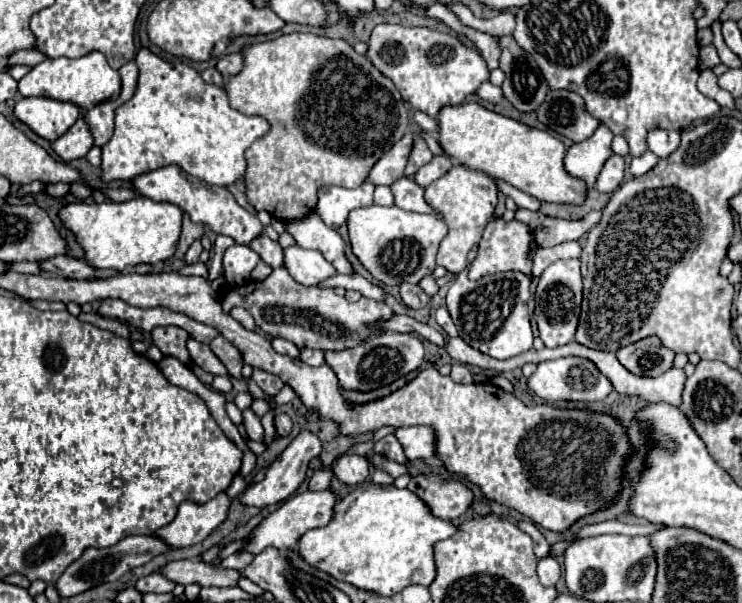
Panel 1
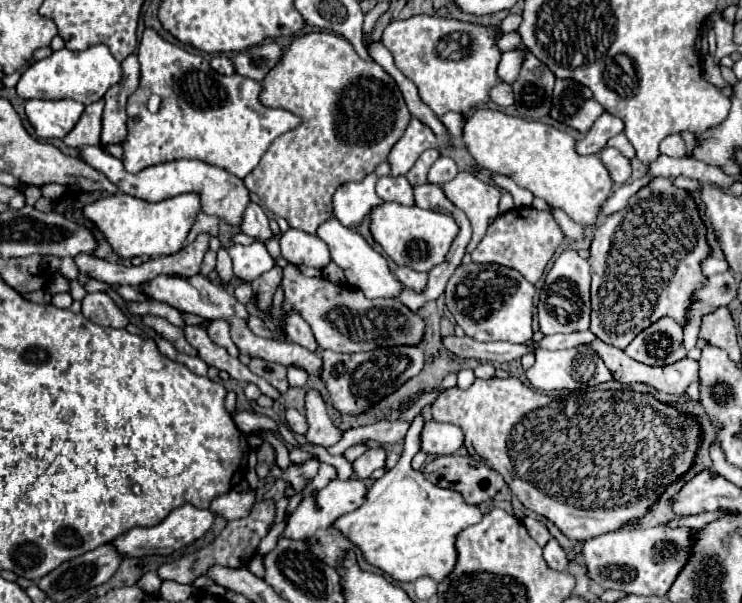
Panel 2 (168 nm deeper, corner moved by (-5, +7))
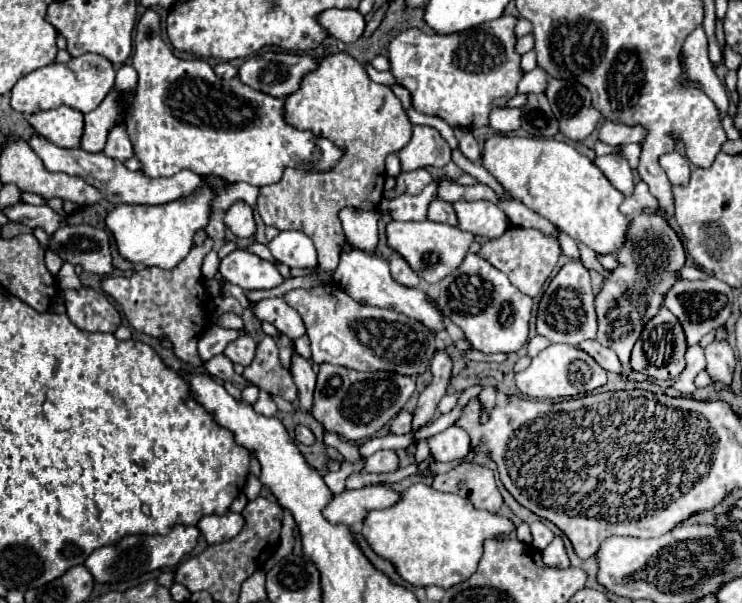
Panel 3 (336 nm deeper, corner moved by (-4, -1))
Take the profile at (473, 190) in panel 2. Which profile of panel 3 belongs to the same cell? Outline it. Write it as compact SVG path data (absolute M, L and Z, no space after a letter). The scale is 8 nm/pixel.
M486 200L456 202L454 210L458 214L458 226L474 236L486 236L494 240L510 228L506 214L496 204Z

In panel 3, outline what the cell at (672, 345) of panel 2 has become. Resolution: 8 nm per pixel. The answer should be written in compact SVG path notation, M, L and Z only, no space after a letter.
M660 306L660 312L652 320L648 320L648 324L644 326L644 332L640 334L640 340L634 344L630 366L636 372L650 376L654 380L672 380L678 374L682 374L686 366L684 364L686 348L688 344L684 340L684 330L680 328L680 322L676 320L676 316L672 316L672 312L668 312L668 308Z

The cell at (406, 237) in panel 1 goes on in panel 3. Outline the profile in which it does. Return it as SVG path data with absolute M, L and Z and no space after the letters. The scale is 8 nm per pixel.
M432 220L424 222L390 222L386 228L388 234L388 246L396 250L406 262L412 266L412 270L426 280L428 284L440 282L444 276L452 274L468 254L470 244L474 242L474 236L470 232L460 230L458 226L450 224L440 224Z

